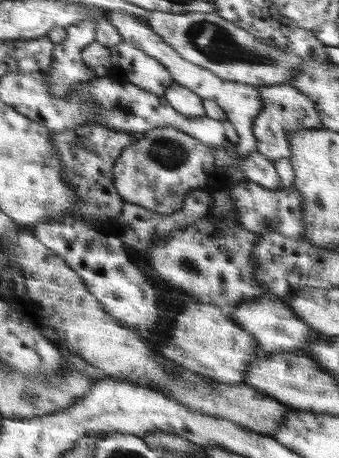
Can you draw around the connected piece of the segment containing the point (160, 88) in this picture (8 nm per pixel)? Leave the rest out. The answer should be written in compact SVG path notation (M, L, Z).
M122 40L111 48L110 55L117 82L130 82L156 95L164 95L174 83L172 75L159 60L131 43Z

